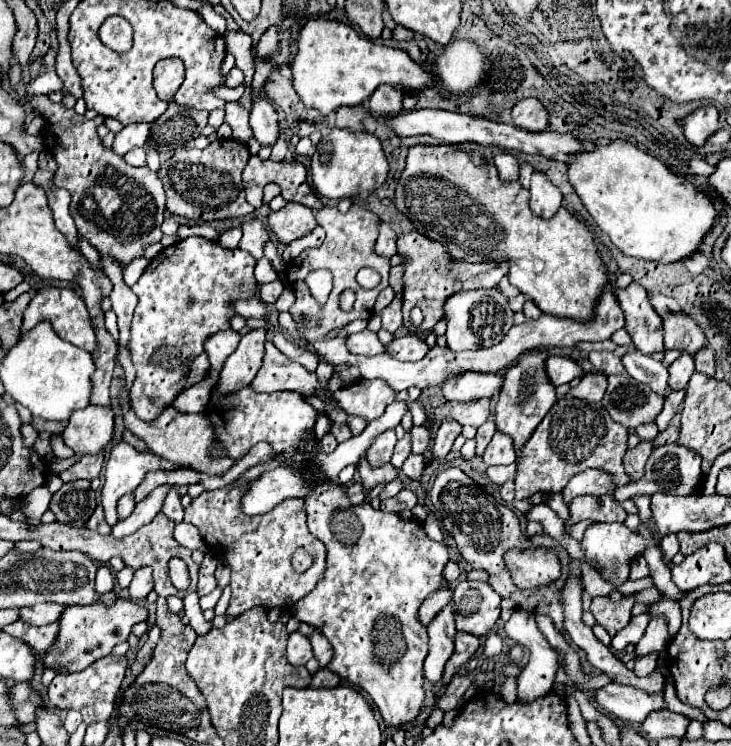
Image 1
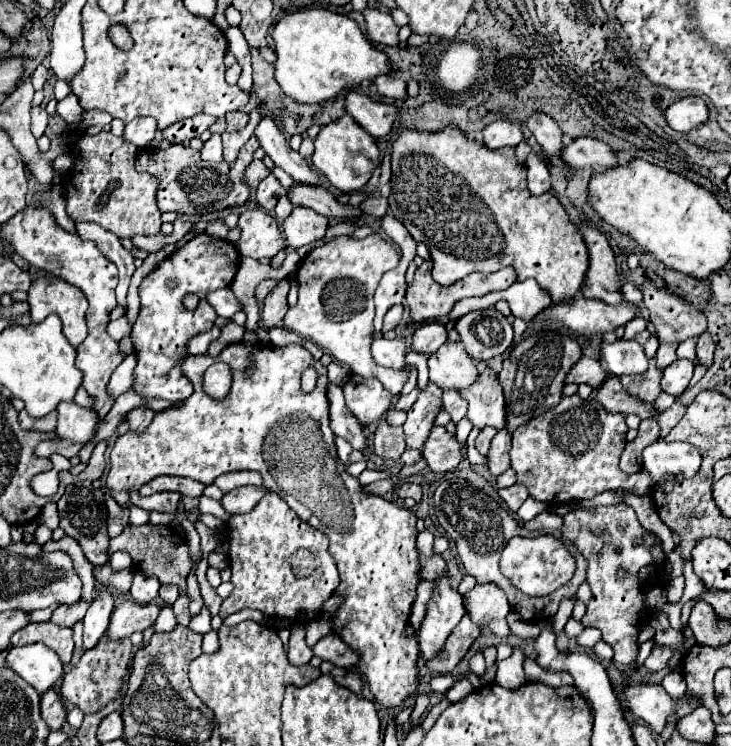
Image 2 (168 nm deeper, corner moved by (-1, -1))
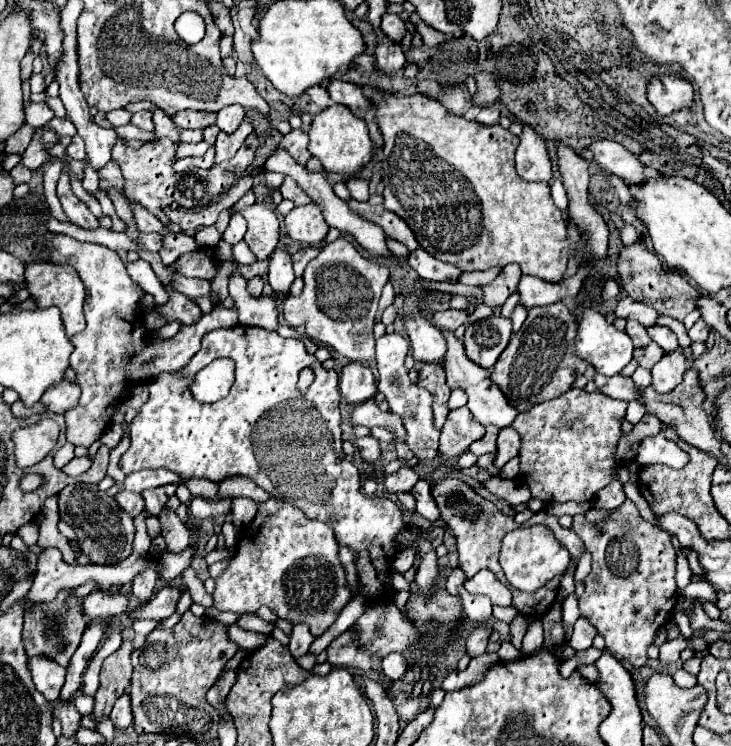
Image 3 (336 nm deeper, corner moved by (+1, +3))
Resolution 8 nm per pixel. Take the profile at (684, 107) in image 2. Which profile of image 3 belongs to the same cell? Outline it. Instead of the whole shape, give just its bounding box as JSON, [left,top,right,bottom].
[648,76,694,116]

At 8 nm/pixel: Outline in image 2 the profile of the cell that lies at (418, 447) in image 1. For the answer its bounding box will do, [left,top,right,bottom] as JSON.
[422,426,462,472]

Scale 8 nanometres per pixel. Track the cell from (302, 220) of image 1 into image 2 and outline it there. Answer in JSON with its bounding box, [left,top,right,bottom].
[282,206,328,248]

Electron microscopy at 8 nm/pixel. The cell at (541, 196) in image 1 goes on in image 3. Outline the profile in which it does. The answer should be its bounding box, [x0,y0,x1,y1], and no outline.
[516,126,552,182]

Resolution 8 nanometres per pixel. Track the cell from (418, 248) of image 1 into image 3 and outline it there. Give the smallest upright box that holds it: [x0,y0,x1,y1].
[482,264,520,308]

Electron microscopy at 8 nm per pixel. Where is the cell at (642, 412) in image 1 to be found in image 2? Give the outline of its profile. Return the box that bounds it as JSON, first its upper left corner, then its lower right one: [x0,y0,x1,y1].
[620,358,662,402]

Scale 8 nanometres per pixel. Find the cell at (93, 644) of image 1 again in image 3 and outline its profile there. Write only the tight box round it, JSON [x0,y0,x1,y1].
[128,586,180,622]

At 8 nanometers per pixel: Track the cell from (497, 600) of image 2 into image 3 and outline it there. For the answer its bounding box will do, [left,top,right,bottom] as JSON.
[464,570,512,606]

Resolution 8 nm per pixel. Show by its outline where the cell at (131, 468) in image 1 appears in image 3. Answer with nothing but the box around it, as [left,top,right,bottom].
[120,328,408,606]

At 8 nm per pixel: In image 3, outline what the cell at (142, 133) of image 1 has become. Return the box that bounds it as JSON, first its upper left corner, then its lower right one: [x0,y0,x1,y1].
[130,110,154,130]

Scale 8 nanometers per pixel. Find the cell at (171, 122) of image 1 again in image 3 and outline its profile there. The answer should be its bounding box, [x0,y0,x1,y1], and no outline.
[172,110,216,130]

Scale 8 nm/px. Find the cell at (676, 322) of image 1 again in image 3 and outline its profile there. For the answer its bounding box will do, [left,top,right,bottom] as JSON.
[618,242,700,322]

